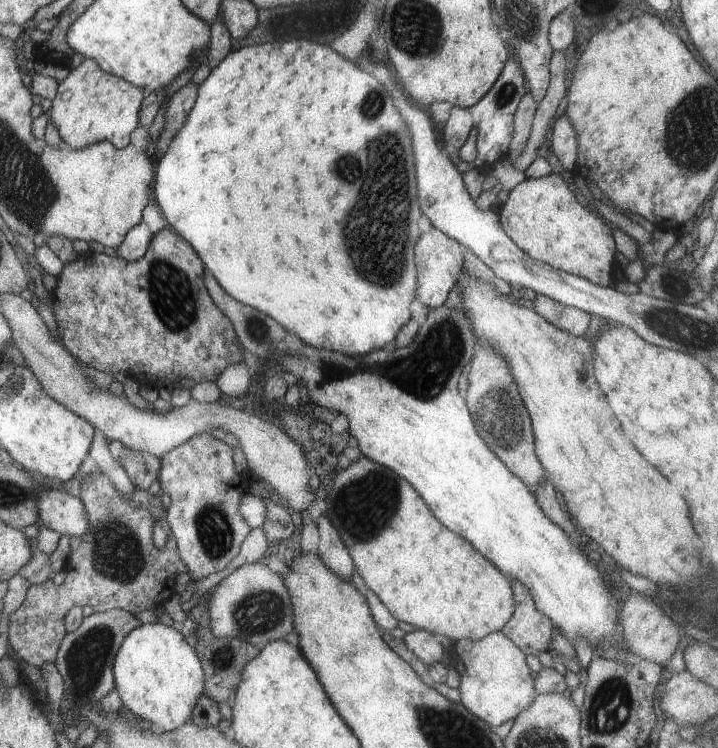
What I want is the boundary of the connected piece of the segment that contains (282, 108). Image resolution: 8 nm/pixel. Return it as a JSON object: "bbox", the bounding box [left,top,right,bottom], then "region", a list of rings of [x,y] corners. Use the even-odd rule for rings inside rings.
{"bbox":[154,39,422,356],"region":[[[297,39],[274,44],[246,45],[231,50],[220,64],[211,70],[209,76],[197,88],[197,93],[197,99],[185,125],[170,141],[166,152],[160,158],[156,172],[154,196],[169,226],[192,245],[205,268],[210,270],[232,298],[271,316],[306,345],[354,356],[366,354],[372,348],[382,348],[388,342],[392,343],[401,326],[411,319],[411,304],[415,299],[417,287],[414,244],[420,238],[418,218],[422,216],[422,212],[416,194],[418,186],[411,132],[397,109],[391,92],[376,77],[336,54],[330,45]]]}

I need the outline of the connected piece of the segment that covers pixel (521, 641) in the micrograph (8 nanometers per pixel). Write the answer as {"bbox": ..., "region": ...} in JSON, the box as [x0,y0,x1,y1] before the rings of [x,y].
{"bbox":[502,580,554,655],"region":[[[511,580],[515,612],[502,627],[502,634],[509,638],[526,655],[552,652],[554,625],[550,618],[537,608],[531,592],[520,581]]]}

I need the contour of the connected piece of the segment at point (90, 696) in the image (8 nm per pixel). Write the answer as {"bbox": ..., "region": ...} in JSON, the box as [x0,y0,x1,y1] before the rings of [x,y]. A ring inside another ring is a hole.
{"bbox":[54,609,141,712],"region":[[[110,609],[84,617],[82,624],[74,632],[64,633],[54,663],[66,684],[64,702],[62,702],[66,710],[81,708],[84,712],[91,711],[97,707],[101,698],[115,689],[113,662],[116,653],[124,637],[141,624],[136,615],[131,612]]]}

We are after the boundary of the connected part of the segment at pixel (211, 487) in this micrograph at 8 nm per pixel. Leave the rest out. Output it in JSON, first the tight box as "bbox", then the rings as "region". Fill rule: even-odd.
{"bbox":[159,432,252,582],"region":[[[210,432],[200,433],[190,437],[190,440],[187,440],[184,444],[173,448],[170,452],[167,452],[161,458],[161,471],[159,475],[159,482],[161,484],[162,492],[166,493],[169,498],[171,498],[171,506],[166,509],[167,521],[170,526],[171,532],[174,534],[177,542],[177,551],[179,552],[179,557],[187,566],[188,572],[191,576],[192,582],[196,582],[214,572],[223,570],[226,568],[226,565],[240,552],[241,544],[244,542],[248,533],[252,530],[250,526],[244,521],[244,518],[240,515],[238,511],[239,504],[242,498],[245,495],[248,495],[244,492],[244,486],[248,486],[246,482],[242,482],[240,473],[235,470],[235,461],[233,460],[233,448],[228,443],[216,439]]]}

